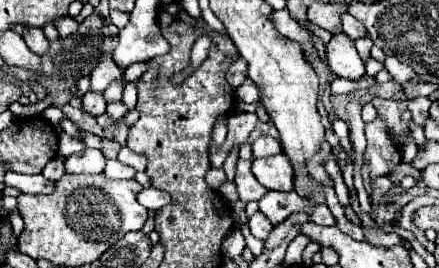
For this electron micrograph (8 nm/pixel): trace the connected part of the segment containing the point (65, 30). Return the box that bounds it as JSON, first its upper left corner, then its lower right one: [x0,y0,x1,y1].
[54,16,78,38]

